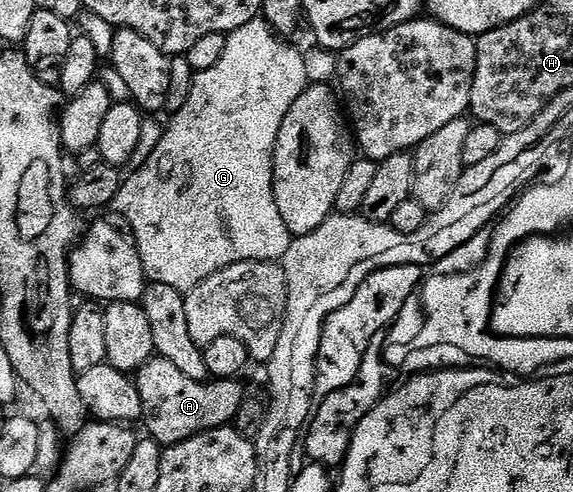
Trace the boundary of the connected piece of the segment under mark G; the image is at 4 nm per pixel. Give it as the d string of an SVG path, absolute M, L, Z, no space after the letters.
M261 19L252 23L244 23L236 31L228 34L224 43L224 51L220 54L220 60L208 71L200 71L194 74L194 82L190 88L188 99L184 107L180 107L178 113L169 119L170 126L162 133L158 146L146 157L146 162L135 171L131 177L127 176L122 182L120 191L116 195L113 208L130 224L129 232L132 240L138 246L138 254L142 260L142 266L146 269L147 278L164 283L168 287L178 289L184 295L189 293L204 279L224 271L224 267L232 267L241 261L272 261L281 262L290 252L292 240L288 227L284 227L284 219L280 215L280 207L276 207L276 195L274 194L274 148L276 139L280 135L280 127L284 123L284 115L300 99L300 95L311 84L310 69L302 58L298 49L290 46L289 40L283 39L274 32L274 28L267 21Z

